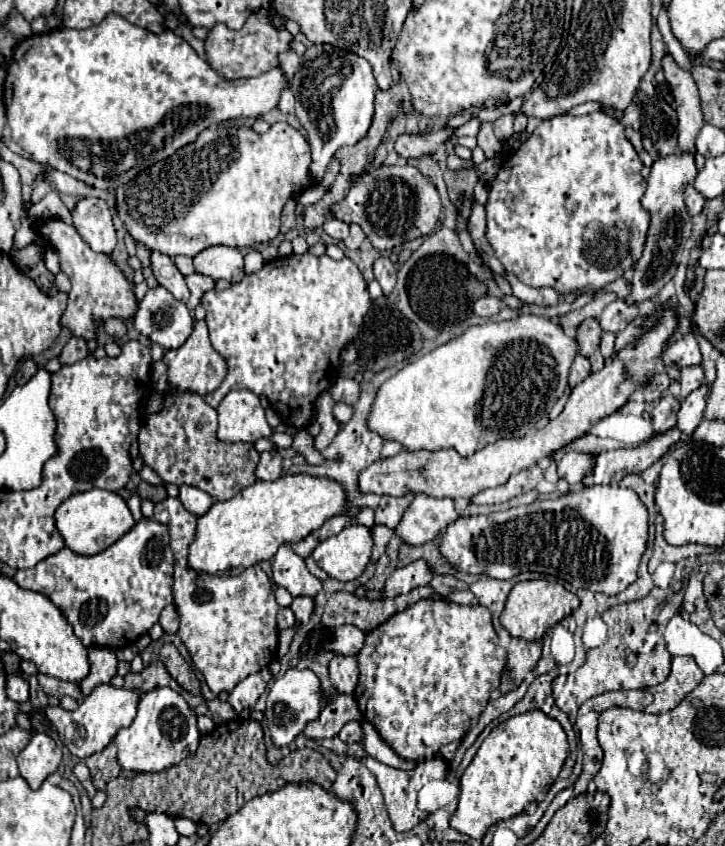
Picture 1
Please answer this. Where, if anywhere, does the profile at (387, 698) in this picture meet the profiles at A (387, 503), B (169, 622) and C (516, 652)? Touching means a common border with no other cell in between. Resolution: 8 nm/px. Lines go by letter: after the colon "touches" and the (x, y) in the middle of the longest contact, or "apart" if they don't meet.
A: apart
B: apart
C: touches (502, 671)

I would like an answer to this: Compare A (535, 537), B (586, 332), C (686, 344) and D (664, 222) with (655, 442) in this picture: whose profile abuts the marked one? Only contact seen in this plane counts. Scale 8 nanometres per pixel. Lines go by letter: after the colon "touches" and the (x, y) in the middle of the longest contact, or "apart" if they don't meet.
A: touches (600, 484)
B: apart
C: apart
D: apart

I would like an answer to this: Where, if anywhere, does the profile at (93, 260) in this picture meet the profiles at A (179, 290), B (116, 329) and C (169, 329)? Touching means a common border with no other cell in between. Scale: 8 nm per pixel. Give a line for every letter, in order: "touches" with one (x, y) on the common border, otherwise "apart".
A: apart
B: touches (114, 317)
C: touches (136, 309)

